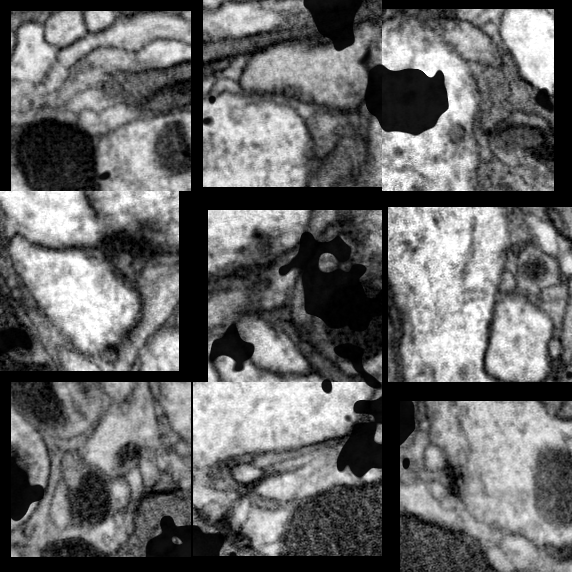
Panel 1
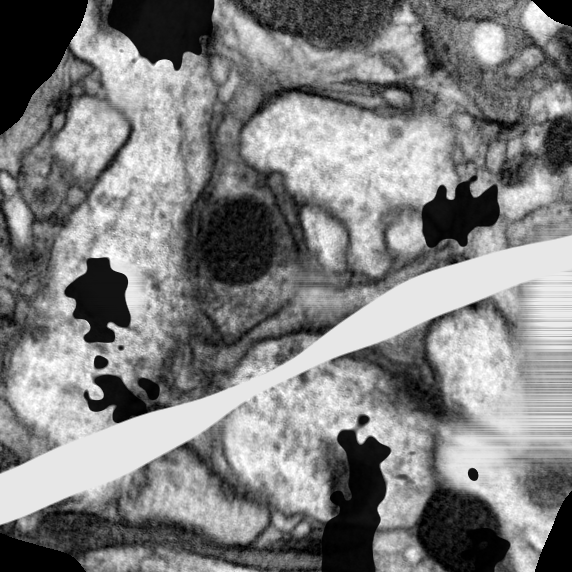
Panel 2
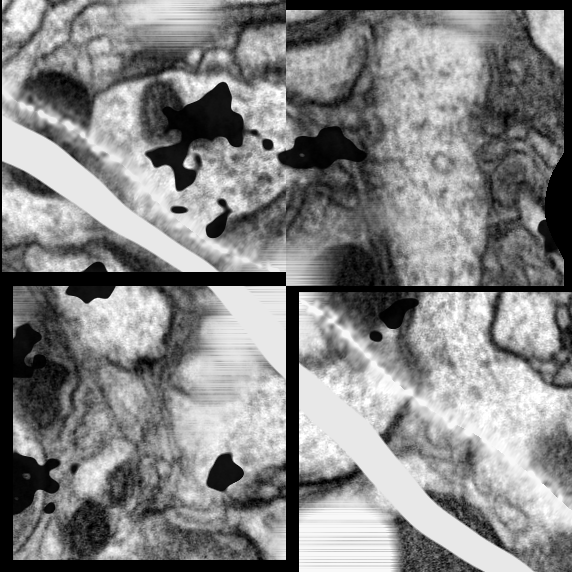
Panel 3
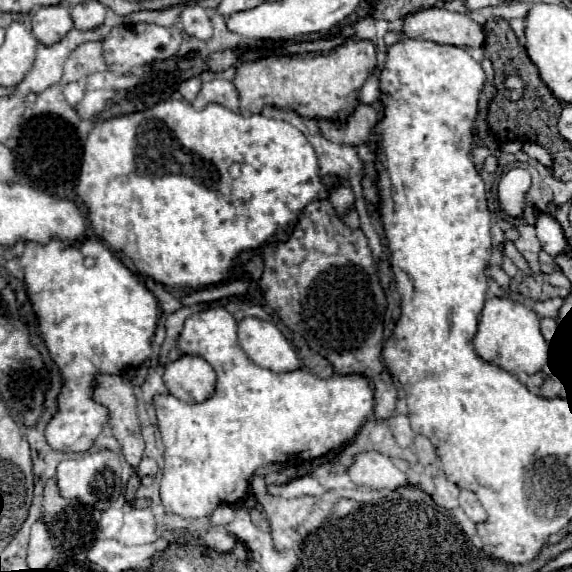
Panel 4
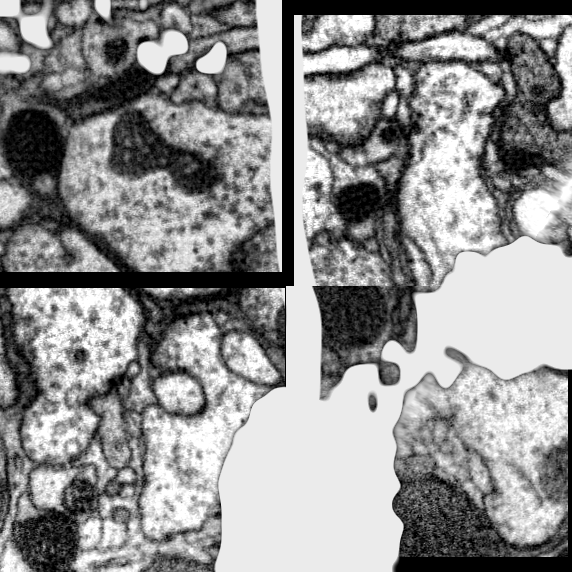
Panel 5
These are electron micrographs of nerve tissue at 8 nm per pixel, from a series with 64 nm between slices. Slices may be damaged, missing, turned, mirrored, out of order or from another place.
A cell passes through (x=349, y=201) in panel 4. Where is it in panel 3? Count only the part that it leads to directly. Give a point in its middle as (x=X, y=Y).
(x=336, y=178)

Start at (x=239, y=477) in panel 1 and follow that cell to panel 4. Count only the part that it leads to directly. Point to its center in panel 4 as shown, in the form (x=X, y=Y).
(x=301, y=487)

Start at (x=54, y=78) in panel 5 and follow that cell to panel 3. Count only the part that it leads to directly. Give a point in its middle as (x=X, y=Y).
(x=84, y=63)

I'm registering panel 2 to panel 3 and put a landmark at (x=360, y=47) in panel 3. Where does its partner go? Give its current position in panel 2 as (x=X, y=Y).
(x=136, y=488)

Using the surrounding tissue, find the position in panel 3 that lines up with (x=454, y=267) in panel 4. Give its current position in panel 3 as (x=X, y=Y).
(x=450, y=256)

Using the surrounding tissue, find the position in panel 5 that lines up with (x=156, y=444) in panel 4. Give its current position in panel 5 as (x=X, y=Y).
(x=138, y=453)

